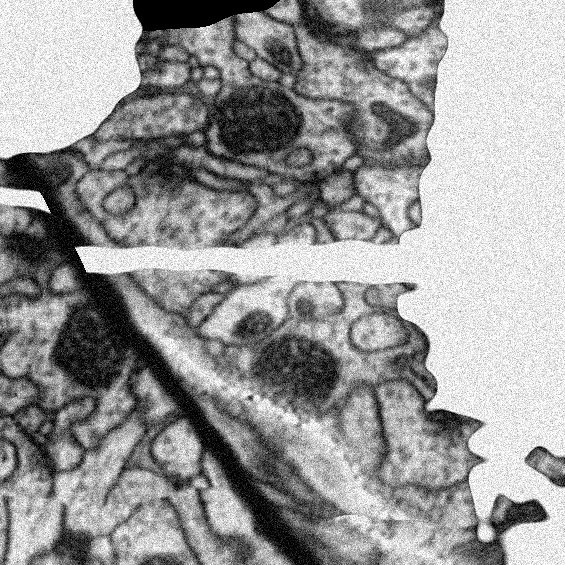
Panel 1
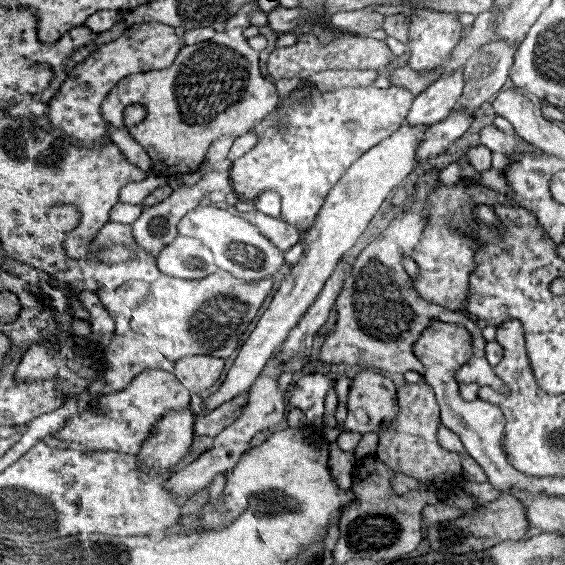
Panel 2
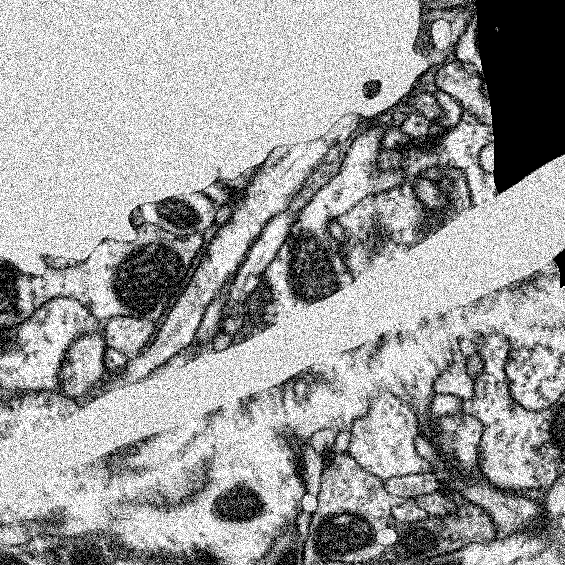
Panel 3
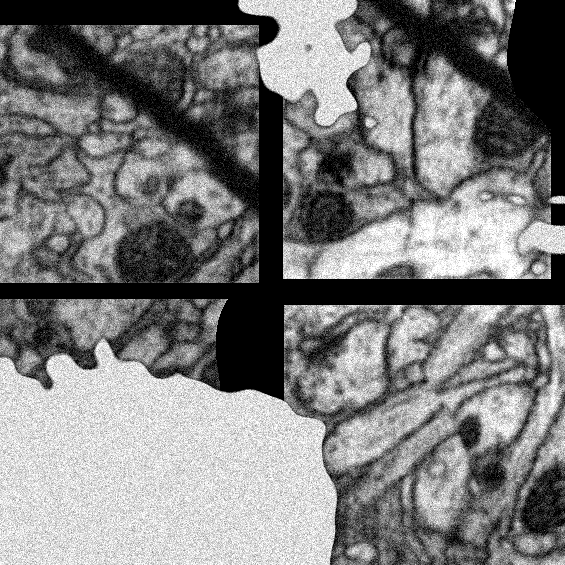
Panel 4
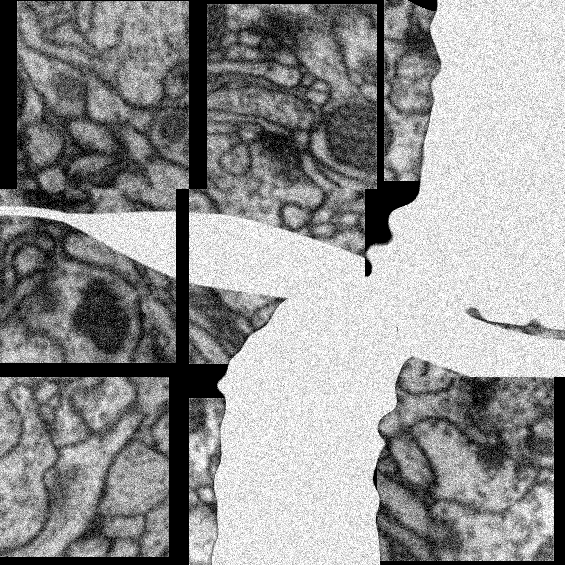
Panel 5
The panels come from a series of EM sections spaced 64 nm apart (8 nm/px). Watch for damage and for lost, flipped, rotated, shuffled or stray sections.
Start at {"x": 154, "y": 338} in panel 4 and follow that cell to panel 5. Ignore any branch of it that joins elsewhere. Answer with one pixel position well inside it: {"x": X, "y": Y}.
{"x": 101, "y": 105}

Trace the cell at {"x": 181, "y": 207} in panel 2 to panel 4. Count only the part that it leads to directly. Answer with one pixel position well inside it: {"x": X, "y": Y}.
{"x": 96, "y": 144}

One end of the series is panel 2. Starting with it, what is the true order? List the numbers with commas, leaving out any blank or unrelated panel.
2, 3, 5, 1, 4

